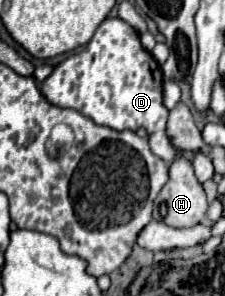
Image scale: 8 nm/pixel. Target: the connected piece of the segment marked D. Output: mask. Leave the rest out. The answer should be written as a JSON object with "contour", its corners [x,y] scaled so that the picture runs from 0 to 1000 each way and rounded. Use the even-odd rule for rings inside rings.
{"contour":[[[476,61],[422,108],[422,122],[404,128],[404,142],[360,169],[316,182],[307,196],[289,196],[280,209],[262,209],[244,223],[244,236],[227,243],[227,257],[209,257],[182,291],[173,291],[182,318],[244,358],[271,365],[324,365],[351,372],[360,385],[396,392],[422,419],[449,426],[484,426],[502,439],[618,439],[644,432],[662,453],[662,493],[671,514],[707,534],[724,534],[733,547],[760,547],[778,534],[787,514],[804,514],[769,473],[742,453],[742,399],[751,399],[751,372],[724,351],[724,264],[716,264],[716,223],[698,216],[698,203],[627,155],[618,142],[618,115],[547,68],[529,61]]]}

